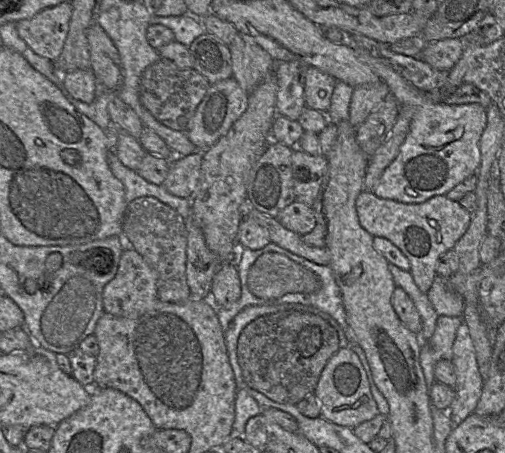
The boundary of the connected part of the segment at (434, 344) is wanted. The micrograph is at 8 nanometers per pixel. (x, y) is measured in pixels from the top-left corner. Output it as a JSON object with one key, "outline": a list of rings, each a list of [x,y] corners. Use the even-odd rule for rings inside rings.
{"outline":[[[440,315],[435,331],[429,340],[421,343],[420,365],[428,389],[436,382],[434,367],[441,359],[453,358],[453,345],[459,327],[463,324],[460,316]]]}

